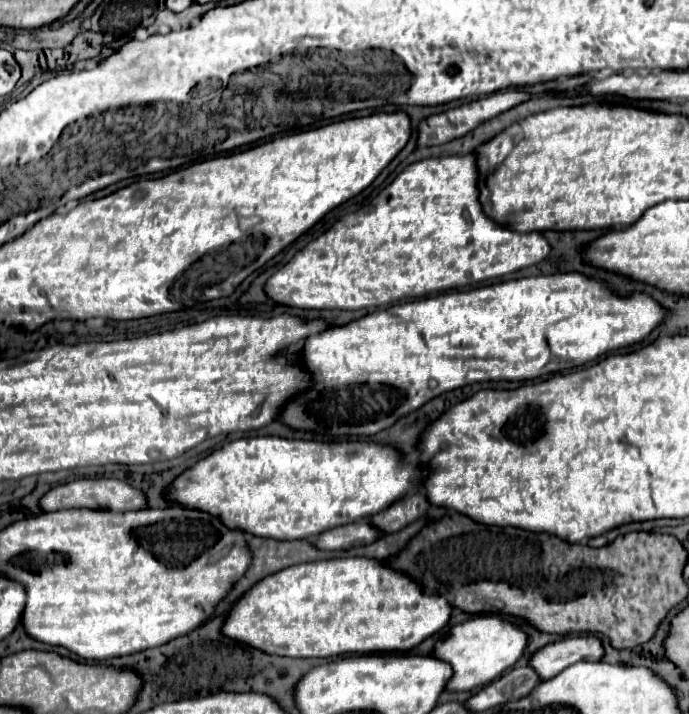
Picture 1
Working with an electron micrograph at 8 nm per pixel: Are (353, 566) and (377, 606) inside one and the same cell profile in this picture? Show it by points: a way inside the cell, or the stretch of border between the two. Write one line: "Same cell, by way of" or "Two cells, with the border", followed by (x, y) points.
Same cell, by way of (363, 584), (357, 599), (373, 602)

